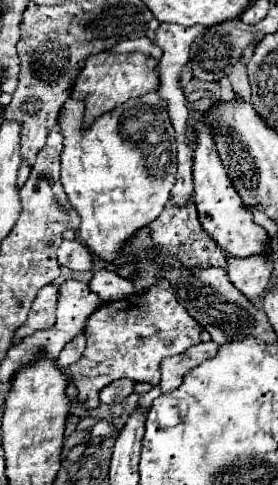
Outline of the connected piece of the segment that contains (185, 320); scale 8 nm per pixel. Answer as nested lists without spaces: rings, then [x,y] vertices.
[[[160,280],[154,284],[148,292],[144,294],[130,294],[122,300],[112,300],[112,302],[102,302],[92,316],[86,320],[86,350],[78,362],[70,366],[70,374],[74,378],[74,386],[78,390],[78,404],[94,412],[100,406],[100,390],[120,378],[130,378],[134,382],[148,382],[156,386],[160,382],[160,362],[166,356],[182,354],[194,344],[200,344],[200,334],[204,328],[180,306],[180,302],[174,296],[174,288],[168,280]]]

